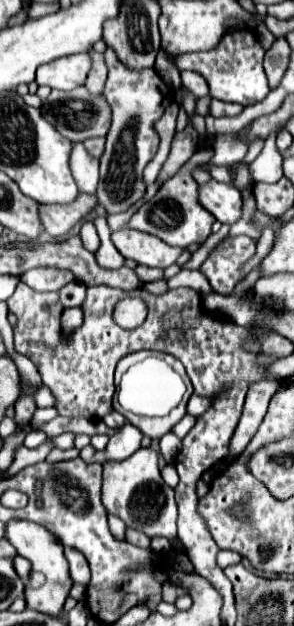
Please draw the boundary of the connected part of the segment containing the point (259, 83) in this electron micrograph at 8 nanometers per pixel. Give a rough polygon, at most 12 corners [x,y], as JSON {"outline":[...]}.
{"outline":[[254,29],[226,31],[212,51],[176,55],[210,97],[254,105],[268,95]]}

